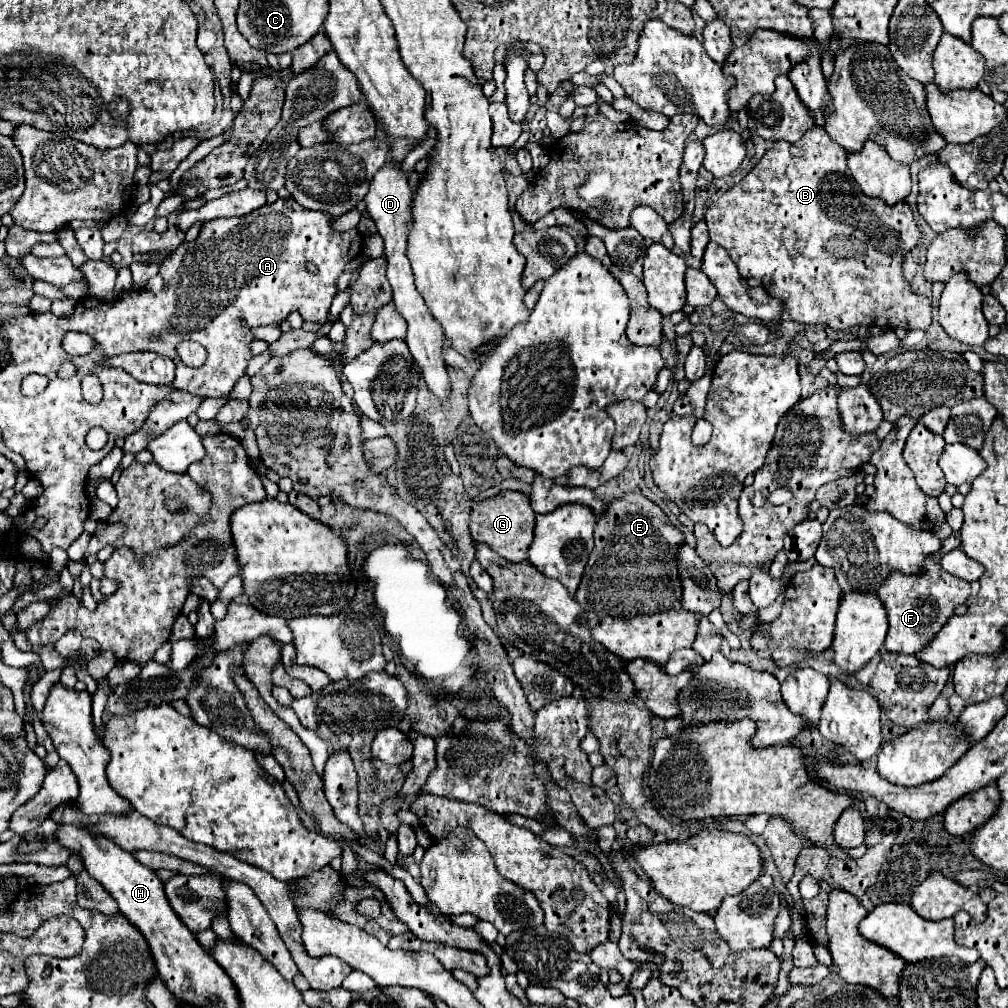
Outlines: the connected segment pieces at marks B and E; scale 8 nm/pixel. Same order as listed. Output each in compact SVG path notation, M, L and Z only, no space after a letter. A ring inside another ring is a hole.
M814 126L810 128L798 142L786 142L786 140L778 140L774 142L774 146L762 156L762 160L752 168L752 172L738 182L736 186L732 186L730 190L722 192L708 208L706 212L706 224L708 224L708 232L710 232L710 240L724 246L726 252L730 254L730 258L734 260L734 264L738 266L738 272L742 278L758 278L764 286L764 290L774 296L776 300L780 300L784 304L784 312L790 314L792 320L802 322L802 324L826 324L834 330L848 330L852 326L878 326L884 330L892 330L892 328L904 328L904 330L912 330L912 328L920 328L926 330L932 322L932 302L928 296L916 294L912 292L910 284L904 280L902 274L902 266L904 266L904 256L914 250L920 242L920 228L918 222L910 210L910 204L906 200L900 200L896 204L884 204L884 200L880 198L870 198L866 196L860 186L856 184L856 180L852 178L848 166L846 166L846 150L840 148L840 144L836 144L828 132L822 126Z
M630 492L630 494L622 496L622 498L612 500L610 504L606 504L606 512L600 514L596 530L594 530L594 550L592 550L592 554L588 558L582 582L580 582L578 592L576 592L574 598L582 606L582 618L584 618L584 624L590 626L592 638L598 640L612 654L620 656L622 660L630 662L630 660L636 660L636 658L644 658L644 660L652 660L656 664L666 664L674 650L690 648L692 642L696 640L696 636L698 636L698 616L684 610L684 606L682 606L682 580L680 580L680 570L678 570L678 552L680 552L682 546L684 546L684 534L670 522L670 518L662 512L662 508L658 504L654 504L652 500L648 500L646 496L642 496L638 492Z

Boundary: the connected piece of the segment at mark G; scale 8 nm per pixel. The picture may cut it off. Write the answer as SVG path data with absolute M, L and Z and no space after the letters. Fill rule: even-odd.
M504 490L494 498L486 498L480 504L472 506L470 516L470 534L474 542L490 544L502 558L510 562L522 562L528 558L528 546L534 538L534 516L536 512L530 506L530 496L524 492Z

